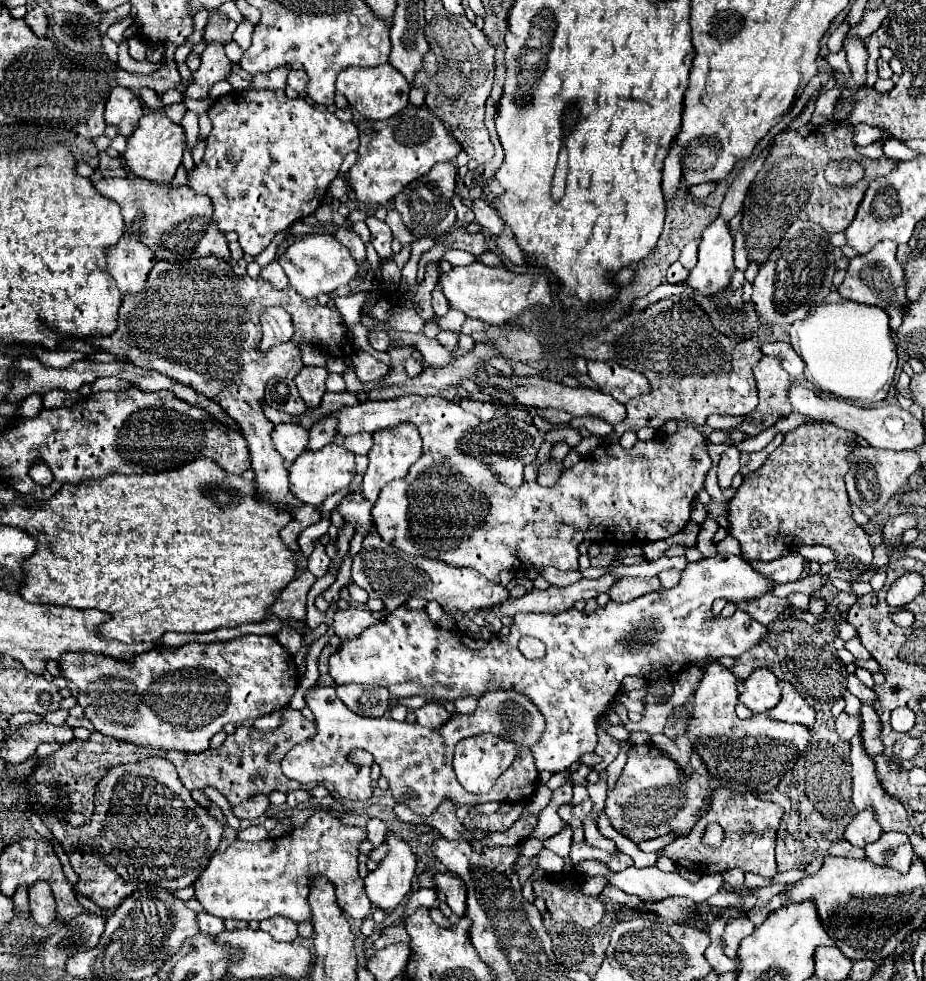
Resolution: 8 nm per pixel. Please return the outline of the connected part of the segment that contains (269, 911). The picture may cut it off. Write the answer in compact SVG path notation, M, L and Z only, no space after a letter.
M315 812L309 820L305 828L297 828L293 834L289 836L281 836L281 838L271 838L271 840L263 840L263 842L243 842L243 840L235 840L225 852L217 852L213 854L209 866L201 872L201 876L193 882L193 890L195 890L195 900L205 908L205 912L219 916L219 918L235 918L235 920L265 920L265 918L273 918L273 916L285 916L291 918L295 922L303 922L303 920L311 920L311 910L307 904L307 894L309 894L309 878L323 874L327 876L333 884L335 884L335 894L337 894L337 904L341 906L341 910L345 914L349 914L351 918L363 920L371 914L371 902L365 894L365 886L363 880L359 878L357 872L357 856L359 856L359 844L361 840L367 836L365 828L357 828L357 826L343 826L335 816L331 816L329 812Z

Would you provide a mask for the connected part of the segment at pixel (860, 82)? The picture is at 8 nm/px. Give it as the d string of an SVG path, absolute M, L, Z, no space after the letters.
M851 36L845 40L845 52L847 52L847 64L849 64L851 74L853 74L853 78L847 86L857 90L857 88L865 86L865 70L867 70L869 52L867 52L865 42L857 36Z

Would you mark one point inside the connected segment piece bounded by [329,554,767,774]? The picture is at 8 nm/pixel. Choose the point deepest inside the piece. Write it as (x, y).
(588, 655)

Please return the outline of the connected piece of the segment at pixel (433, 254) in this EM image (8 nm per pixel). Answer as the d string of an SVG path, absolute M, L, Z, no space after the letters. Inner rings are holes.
M436 245L429 251L422 254L418 263L417 283L424 279L426 264L431 262L439 262L442 258L442 255L447 250L449 250L449 248L445 247L444 245Z

